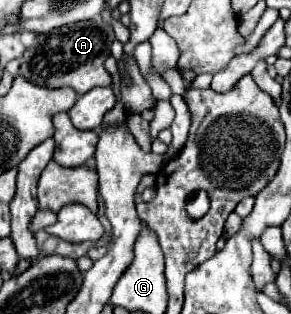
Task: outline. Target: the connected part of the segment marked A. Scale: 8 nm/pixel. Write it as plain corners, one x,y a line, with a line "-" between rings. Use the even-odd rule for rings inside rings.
103,18
55,28
49,34
39,34
33,46
25,50
19,74
23,74
29,82
37,86
69,86
79,96
95,86
111,86
111,74
105,70
105,60
109,58
113,42
113,28
107,22
103,22

